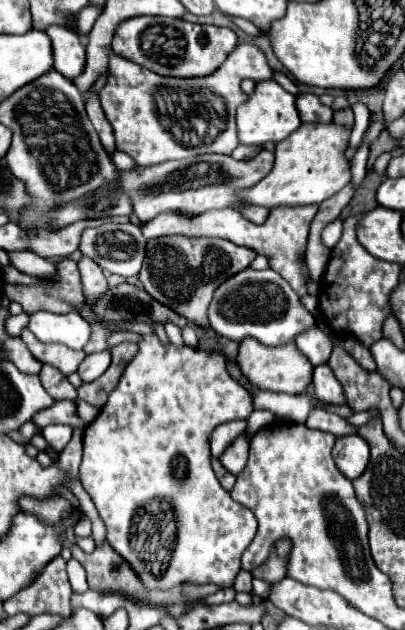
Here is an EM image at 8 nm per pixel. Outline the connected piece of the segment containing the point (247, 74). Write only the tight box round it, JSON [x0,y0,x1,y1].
[99,43,273,165]

